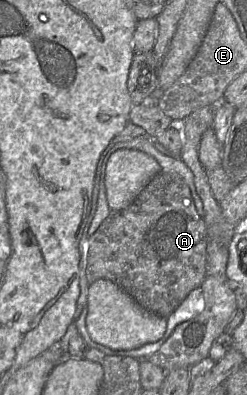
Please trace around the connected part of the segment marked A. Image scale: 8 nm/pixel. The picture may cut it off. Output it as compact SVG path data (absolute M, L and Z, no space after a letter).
M160 172L157 174L136 199L125 209L111 212L110 215L101 223L94 234L86 240L86 278L89 283L98 279L107 279L113 281L124 289L134 301L145 311L168 318L185 300L191 291L200 288L207 274L207 233L206 224L203 217L200 217L196 211L191 192L183 179L175 173Z

